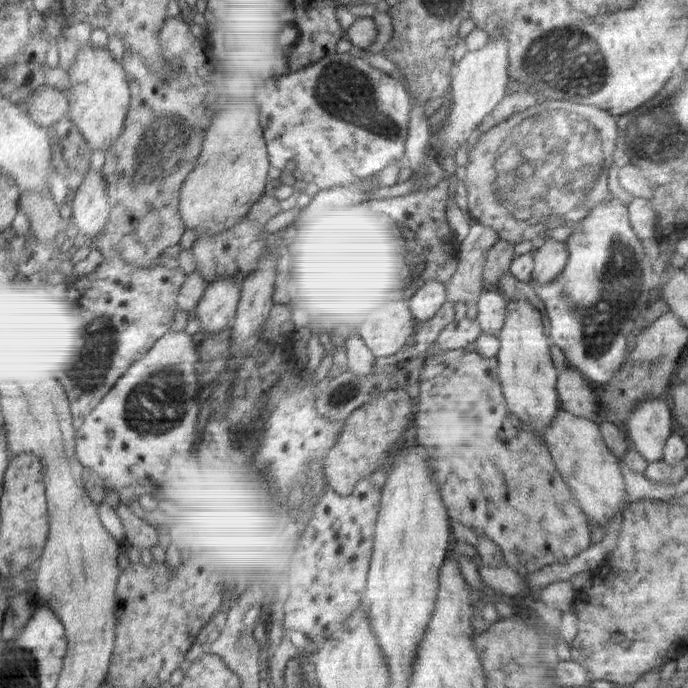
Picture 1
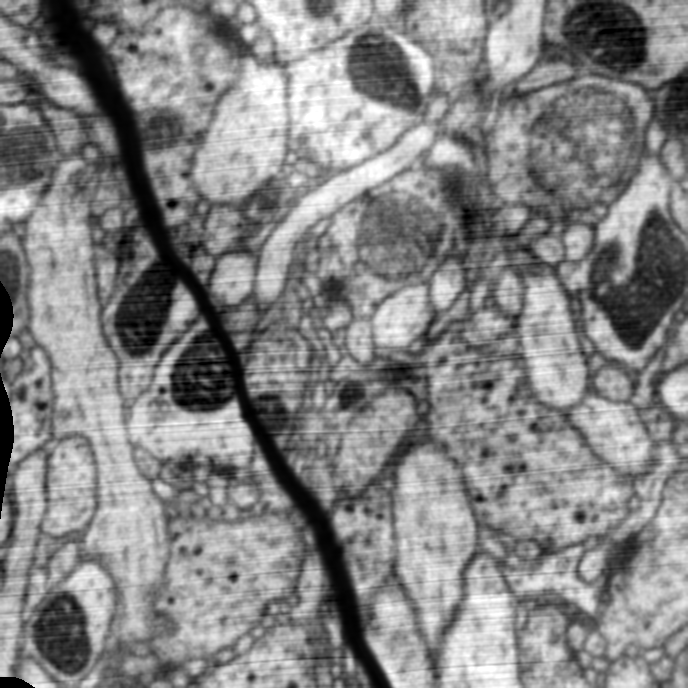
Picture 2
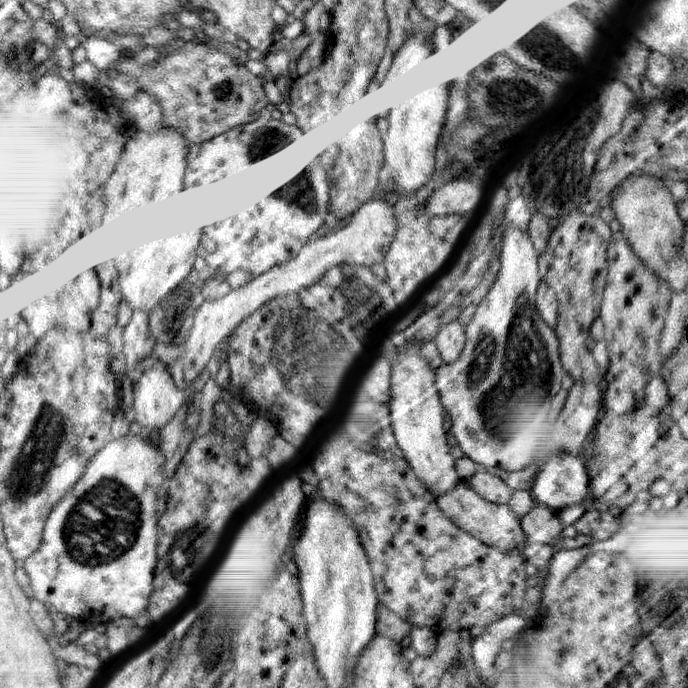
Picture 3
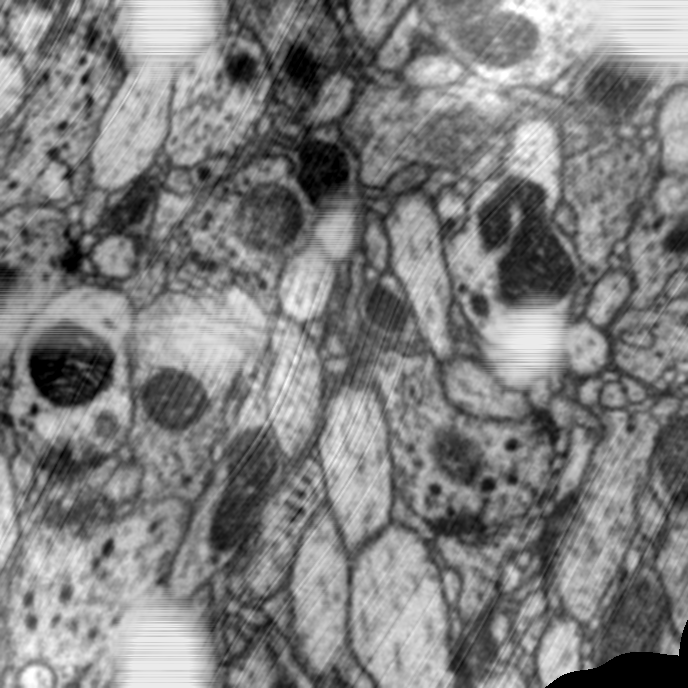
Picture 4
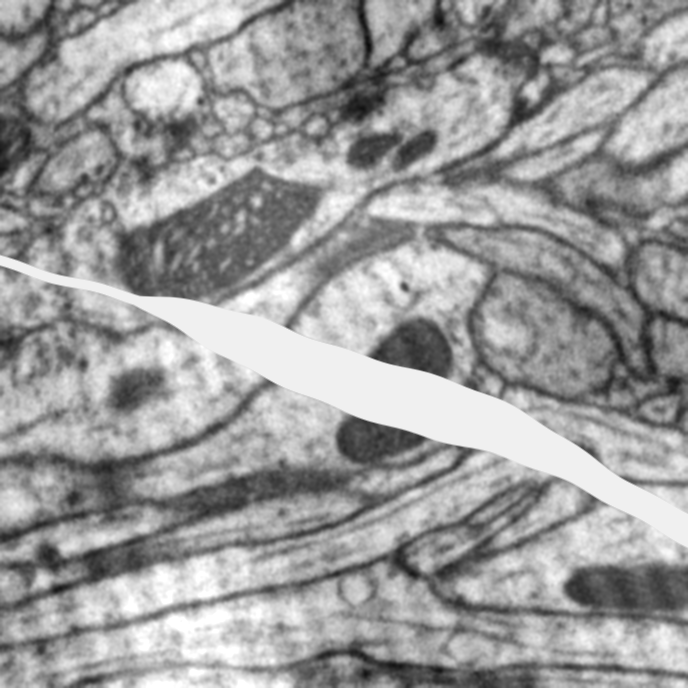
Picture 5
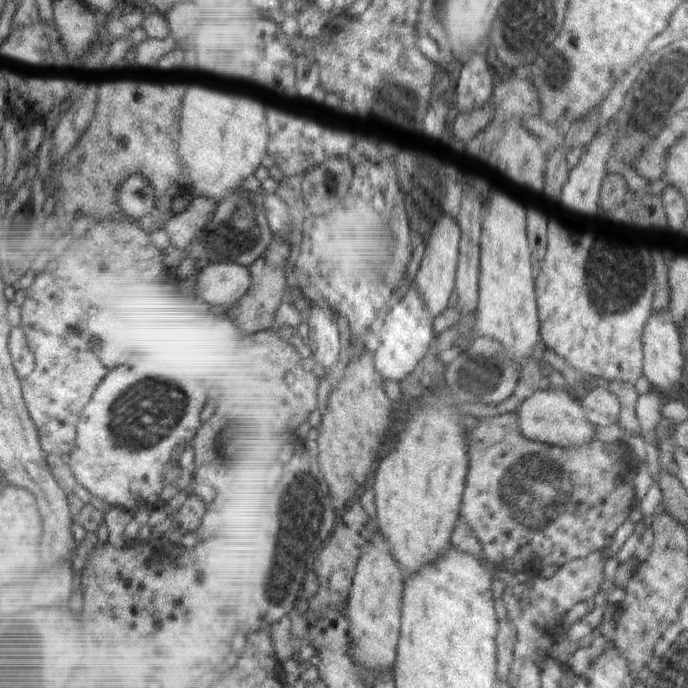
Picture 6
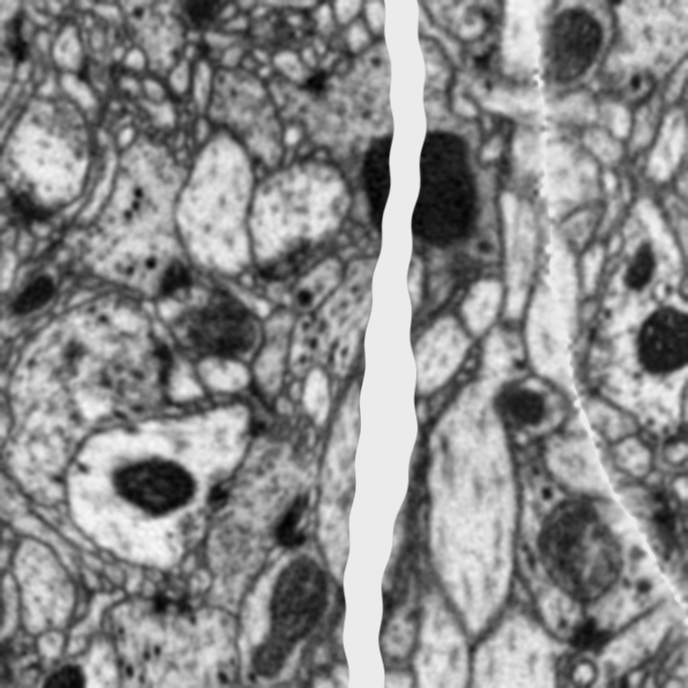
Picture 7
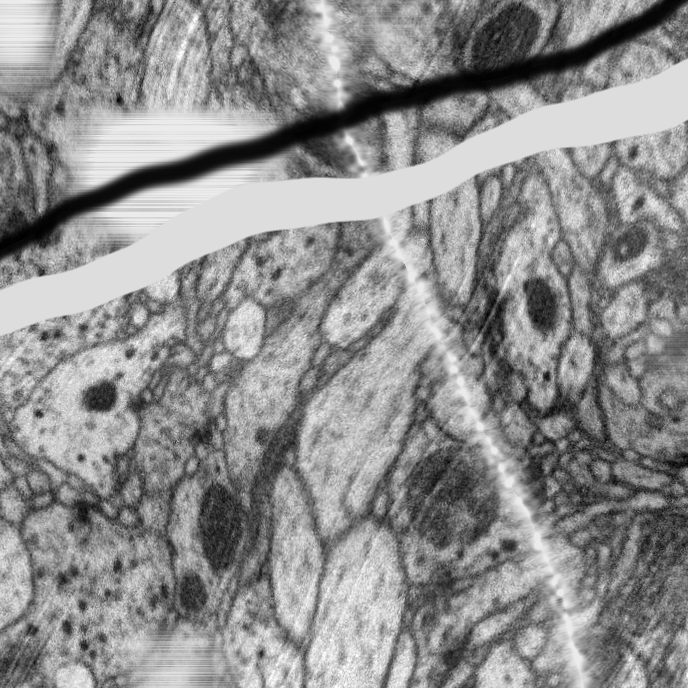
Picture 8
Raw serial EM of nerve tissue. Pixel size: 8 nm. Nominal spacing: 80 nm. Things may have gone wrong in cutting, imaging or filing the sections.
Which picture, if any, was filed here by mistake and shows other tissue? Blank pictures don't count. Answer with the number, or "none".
5

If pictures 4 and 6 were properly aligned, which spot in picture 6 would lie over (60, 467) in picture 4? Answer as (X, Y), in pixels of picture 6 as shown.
(124, 515)

